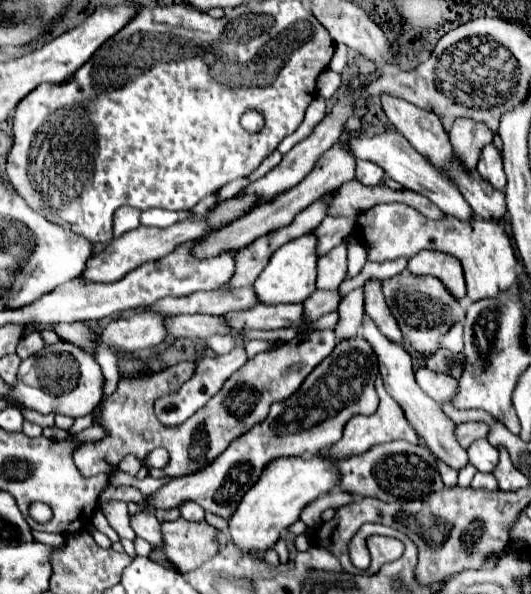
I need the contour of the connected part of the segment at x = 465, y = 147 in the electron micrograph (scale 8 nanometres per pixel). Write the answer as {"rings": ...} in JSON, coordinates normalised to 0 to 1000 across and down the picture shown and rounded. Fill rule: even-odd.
{"rings":[[[861,199],[853,205],[853,215],[846,219],[846,232],[861,266],[872,273],[876,283],[891,286],[898,279],[906,249],[928,239],[928,219],[921,219],[906,205],[883,199]]]}

